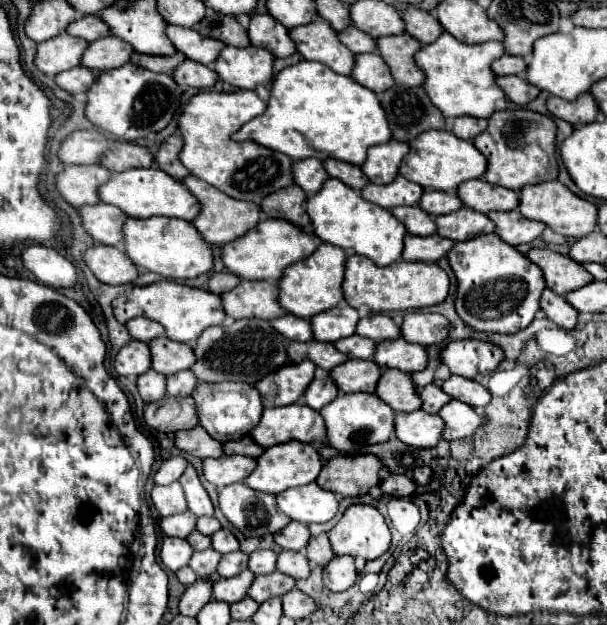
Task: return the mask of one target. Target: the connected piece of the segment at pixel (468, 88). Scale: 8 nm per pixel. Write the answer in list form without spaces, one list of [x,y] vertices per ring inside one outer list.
[[[446,32],[438,36],[436,42],[422,46],[416,54],[416,66],[424,72],[424,84],[430,102],[442,112],[444,118],[458,118],[458,116],[474,116],[474,118],[490,118],[494,114],[496,100],[504,98],[500,94],[490,64],[504,54],[500,42],[484,42],[484,44],[462,44],[456,38],[448,36]]]

